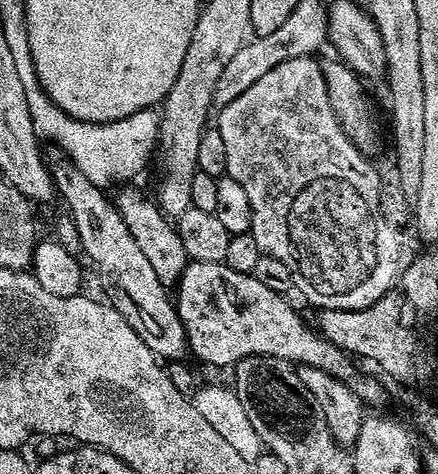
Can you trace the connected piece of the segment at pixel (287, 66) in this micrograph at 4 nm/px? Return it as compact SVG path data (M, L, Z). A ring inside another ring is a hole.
M296 58L292 62L284 62L284 66L276 66L276 70L272 70L272 74L264 74L264 78L260 78L260 82L256 82L256 86L252 86L252 90L248 90L248 94L243 94L241 98L233 100L227 108L221 109L216 116L216 126L224 138L224 151L228 154L228 170L226 171L226 175L231 176L236 182L240 182L240 186L244 186L244 190L252 202L252 226L254 227L252 235L256 238L256 242L260 246L263 256L276 258L279 262L284 262L284 266L288 266L288 270L292 270L295 289L297 289L299 293L302 291L302 296L308 303L315 304L315 309L318 310L327 308L328 310L352 310L353 312L359 312L368 306L372 306L376 302L380 302L380 298L384 298L392 291L400 280L400 267L398 268L398 263L402 260L402 252L398 249L399 233L392 226L388 226L388 222L384 222L384 214L380 214L380 190L384 183L384 177L374 169L375 161L371 159L371 157L365 156L365 154L351 142L348 134L346 134L340 126L336 110L332 108L332 98L328 96L328 82L322 73L322 64L319 63L317 59Z

